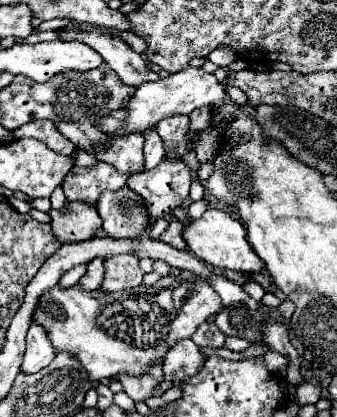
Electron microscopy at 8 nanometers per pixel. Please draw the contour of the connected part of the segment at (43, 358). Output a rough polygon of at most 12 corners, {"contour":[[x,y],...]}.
{"contour":[[40,323],[28,329],[20,371],[36,373],[56,351]]}

